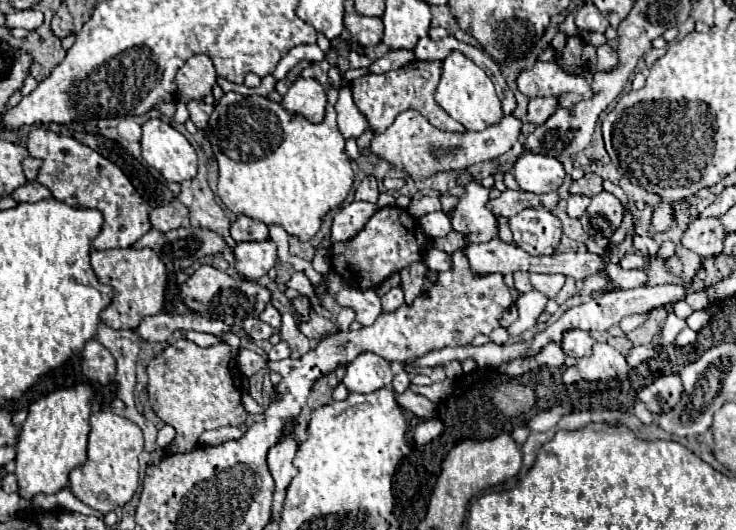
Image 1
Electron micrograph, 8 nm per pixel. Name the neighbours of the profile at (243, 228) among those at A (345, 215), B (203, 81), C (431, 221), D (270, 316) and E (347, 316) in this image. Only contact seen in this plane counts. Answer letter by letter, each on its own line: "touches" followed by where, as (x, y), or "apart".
A: apart
B: apart
C: apart
D: apart
E: apart

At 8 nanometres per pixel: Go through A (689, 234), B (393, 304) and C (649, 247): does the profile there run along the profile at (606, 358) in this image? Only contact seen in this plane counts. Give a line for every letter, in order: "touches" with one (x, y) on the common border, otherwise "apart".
A: apart
B: apart
C: apart

